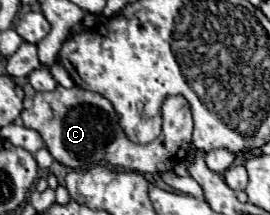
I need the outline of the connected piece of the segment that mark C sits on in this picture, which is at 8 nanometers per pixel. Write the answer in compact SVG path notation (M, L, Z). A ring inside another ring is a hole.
M60 85L54 91L38 91L36 93L34 105L30 109L22 111L22 125L38 131L40 137L44 139L50 155L58 163L62 163L64 167L74 169L74 171L88 171L94 165L108 163L108 165L122 167L126 171L136 171L136 173L158 173L158 171L164 173L186 159L188 149L190 149L190 139L192 139L192 115L190 115L190 107L188 107L186 99L182 99L182 97L166 97L166 113L164 113L164 125L162 125L160 139L154 139L152 143L140 145L140 143L132 143L126 137L124 129L118 123L118 115L116 115L116 111L108 99L104 99L100 93L84 91L80 87L64 89Z

